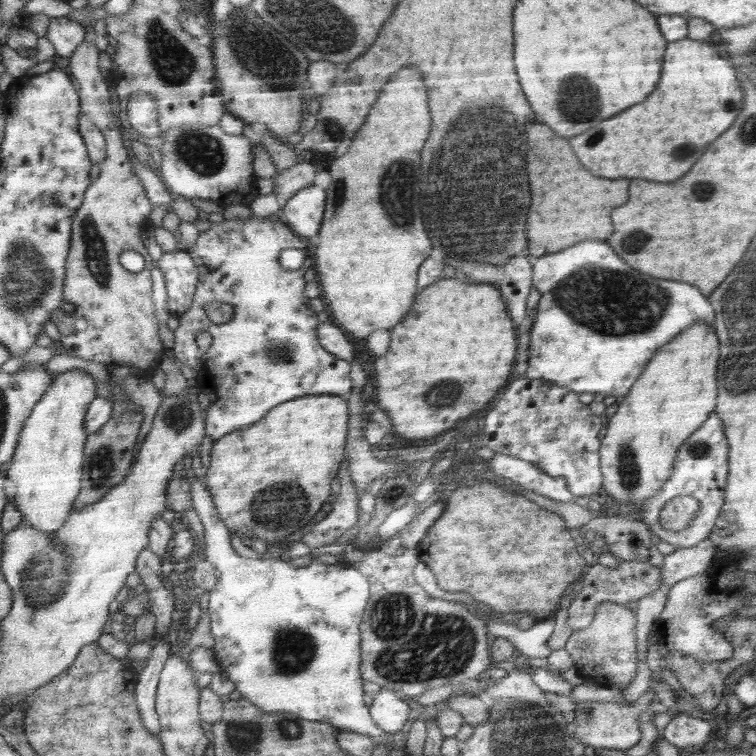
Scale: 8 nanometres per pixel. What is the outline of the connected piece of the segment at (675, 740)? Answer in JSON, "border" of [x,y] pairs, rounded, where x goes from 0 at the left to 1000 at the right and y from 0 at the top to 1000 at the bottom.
{"border":[[[898,942],[877,964],[877,975],[905,992],[909,987],[931,984],[940,967],[937,954]]]}

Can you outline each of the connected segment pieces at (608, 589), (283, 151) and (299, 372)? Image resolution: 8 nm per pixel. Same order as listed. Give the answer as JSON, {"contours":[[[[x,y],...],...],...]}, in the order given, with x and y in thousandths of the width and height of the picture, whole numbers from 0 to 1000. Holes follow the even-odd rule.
{"contours":[[[[820,741],[812,751],[784,745],[772,758],[771,778],[765,783],[751,804],[751,828],[762,836],[775,831],[787,813],[787,807],[795,796],[811,796],[821,800],[839,799],[852,788],[862,786],[874,774],[874,757],[858,743],[841,741]]],[[[324,163],[321,179],[333,184],[335,192],[347,190],[354,198],[366,228],[373,228],[394,214],[394,206],[389,204],[386,193],[378,188],[370,188],[357,175],[339,176],[333,173],[328,163]]],[[[335,284],[323,292],[299,290],[296,295],[280,295],[275,306],[265,307],[259,323],[249,331],[263,353],[263,376],[258,384],[257,402],[237,421],[235,434],[229,438],[231,447],[228,464],[239,483],[254,485],[262,497],[270,495],[278,500],[278,513],[286,513],[288,519],[291,513],[304,516],[299,524],[299,529],[304,529],[304,545],[283,540],[283,530],[278,532],[272,545],[274,574],[283,583],[307,573],[312,566],[343,558],[362,537],[378,529],[410,522],[459,524],[466,515],[464,479],[447,474],[423,455],[419,443],[421,421],[415,421],[405,405],[407,394],[402,392],[402,360],[415,354],[415,347],[406,339],[402,349],[392,357],[373,354],[368,340],[380,328],[402,331],[405,317],[389,312],[378,296],[370,296],[370,290]],[[283,398],[311,405],[310,421],[295,431],[278,426],[271,414],[271,402]],[[262,439],[275,439],[282,447],[272,466],[265,463],[259,454]]]]}

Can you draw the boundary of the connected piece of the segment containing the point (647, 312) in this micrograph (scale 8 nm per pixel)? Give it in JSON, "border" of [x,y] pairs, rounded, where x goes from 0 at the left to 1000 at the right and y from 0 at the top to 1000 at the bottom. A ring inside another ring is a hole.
{"border":[[[775,317],[738,336],[725,336],[704,343],[702,377],[714,386],[706,434],[698,460],[696,500],[716,501],[769,519],[799,521],[800,525],[825,524],[868,468],[873,458],[884,456],[918,426],[944,426],[944,410],[929,386],[907,373],[889,373],[849,362],[831,352],[812,336],[812,331],[796,317]],[[802,397],[804,397],[804,444],[802,444]]]}

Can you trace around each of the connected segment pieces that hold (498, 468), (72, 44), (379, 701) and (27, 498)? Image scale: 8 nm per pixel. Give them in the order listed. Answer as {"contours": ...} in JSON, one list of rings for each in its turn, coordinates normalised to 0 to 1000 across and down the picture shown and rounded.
{"contours":[[[[656,599],[648,610],[640,612],[644,614],[643,622],[676,635],[683,643],[690,642],[734,663],[758,664],[759,655],[749,646],[747,636],[742,631],[730,632],[704,611],[688,607],[672,601]]],[[[87,21],[69,22],[60,49],[69,56],[78,75],[94,79],[112,52],[112,40],[106,30]]],[[[505,911],[493,921],[491,933],[492,950],[497,960],[515,970],[532,966],[542,947],[544,930],[524,915]]],[[[97,488],[82,493],[50,533],[42,550],[34,558],[29,571],[22,599],[13,612],[12,632],[21,639],[22,651],[16,661],[32,679],[33,688],[48,698],[57,701],[63,709],[78,709],[85,700],[94,677],[99,673],[101,660],[106,656],[108,619],[111,619],[111,590],[116,579],[114,569],[114,549],[119,534],[126,530],[127,504],[124,499],[107,488]]]]}

